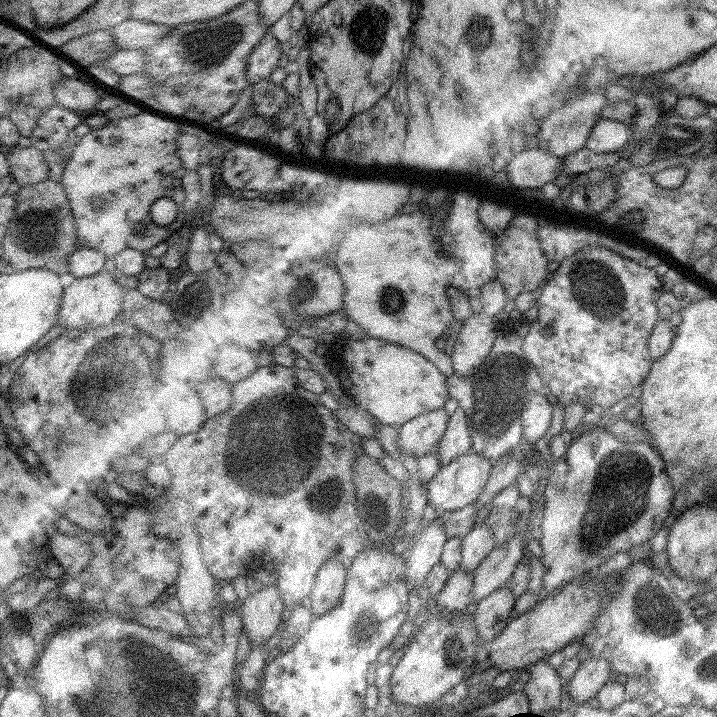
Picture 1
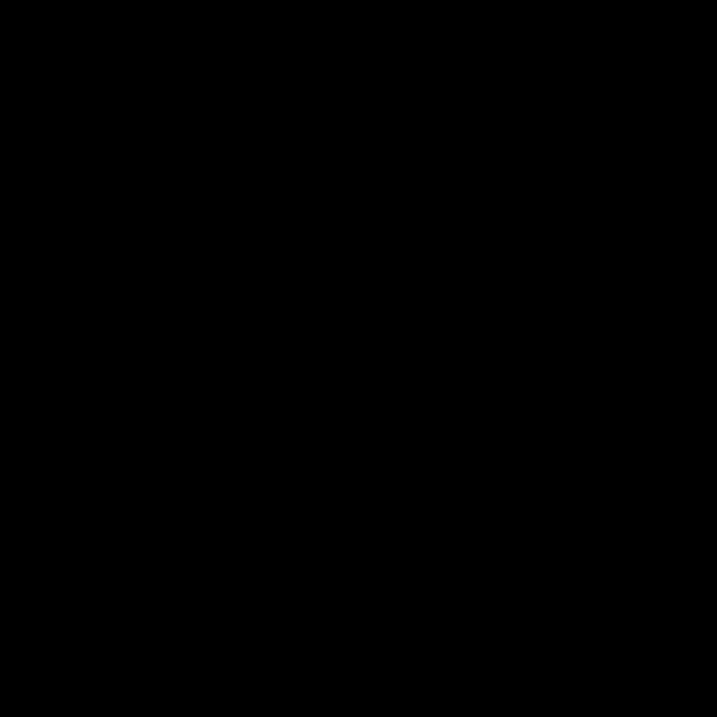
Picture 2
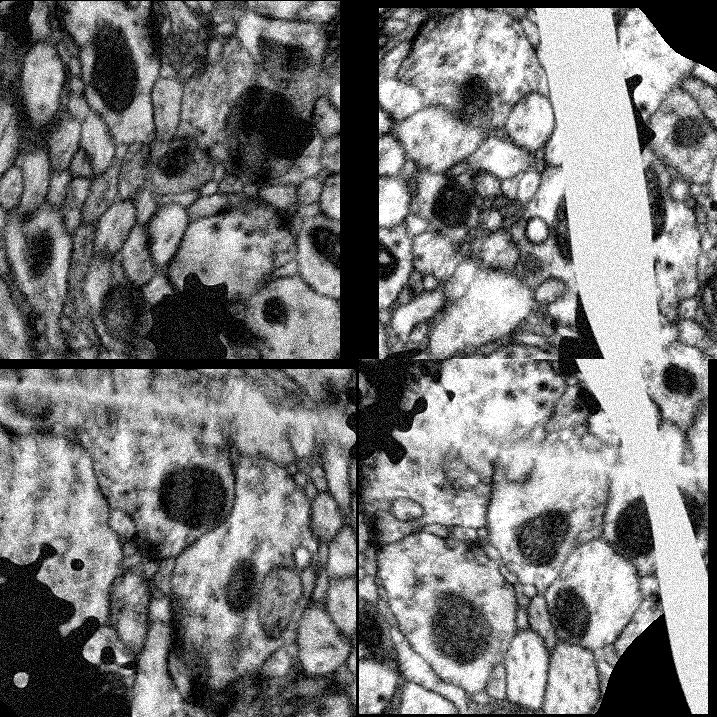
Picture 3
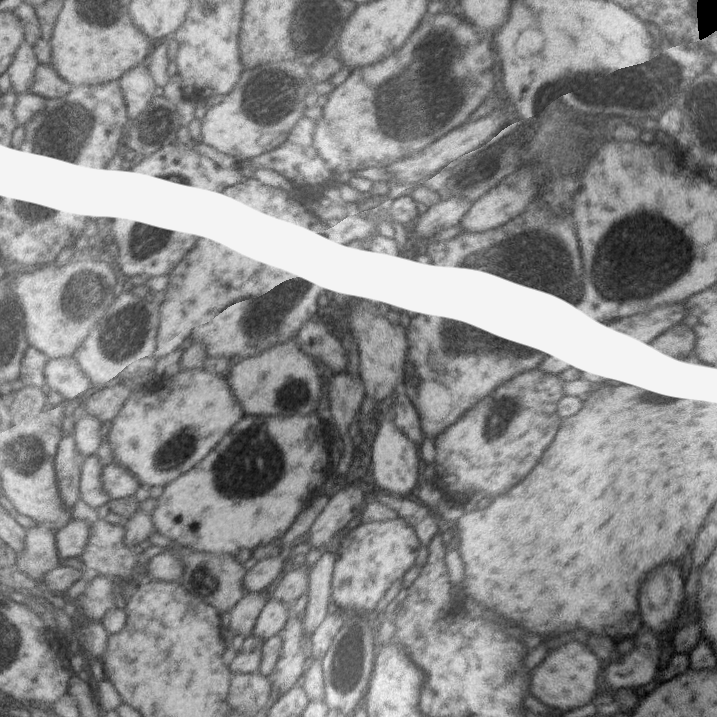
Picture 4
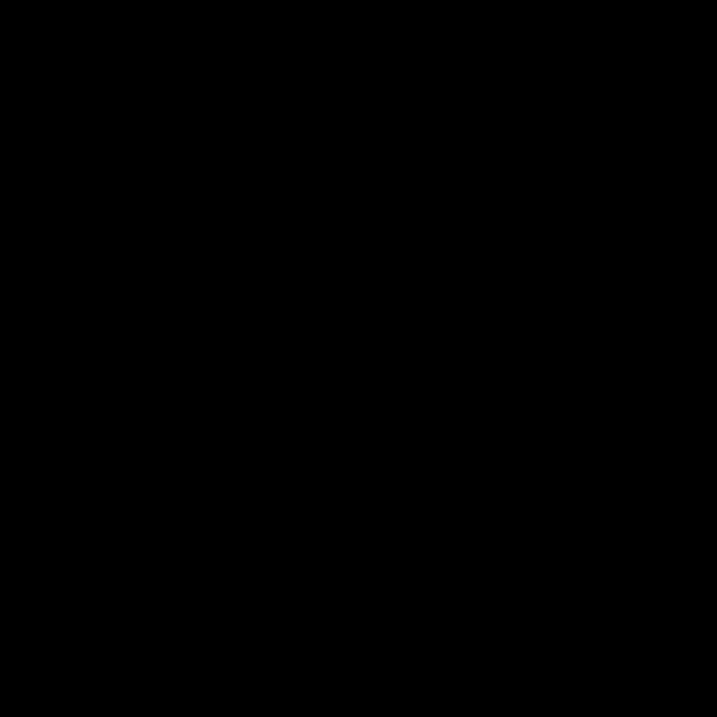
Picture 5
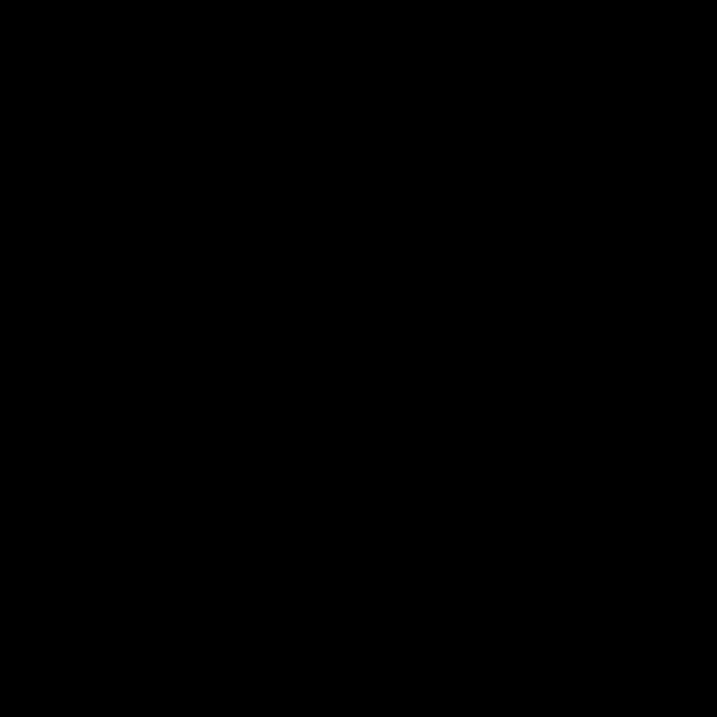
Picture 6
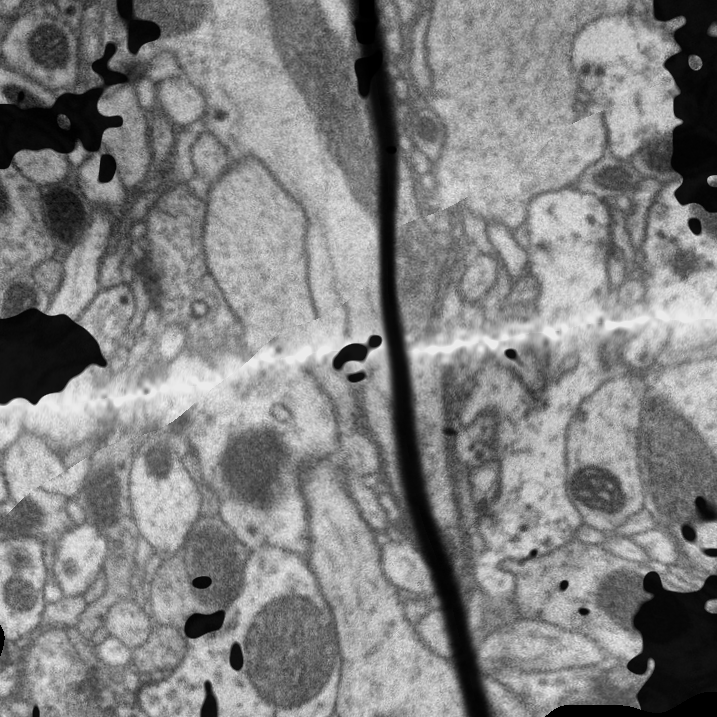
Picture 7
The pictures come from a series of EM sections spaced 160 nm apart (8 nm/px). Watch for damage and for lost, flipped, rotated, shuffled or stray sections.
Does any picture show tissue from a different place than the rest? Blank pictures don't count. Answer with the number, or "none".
7

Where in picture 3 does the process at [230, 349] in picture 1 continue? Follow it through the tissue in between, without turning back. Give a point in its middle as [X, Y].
[383, 160]

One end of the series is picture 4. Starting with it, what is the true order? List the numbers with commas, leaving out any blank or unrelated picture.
4, 3, 1

